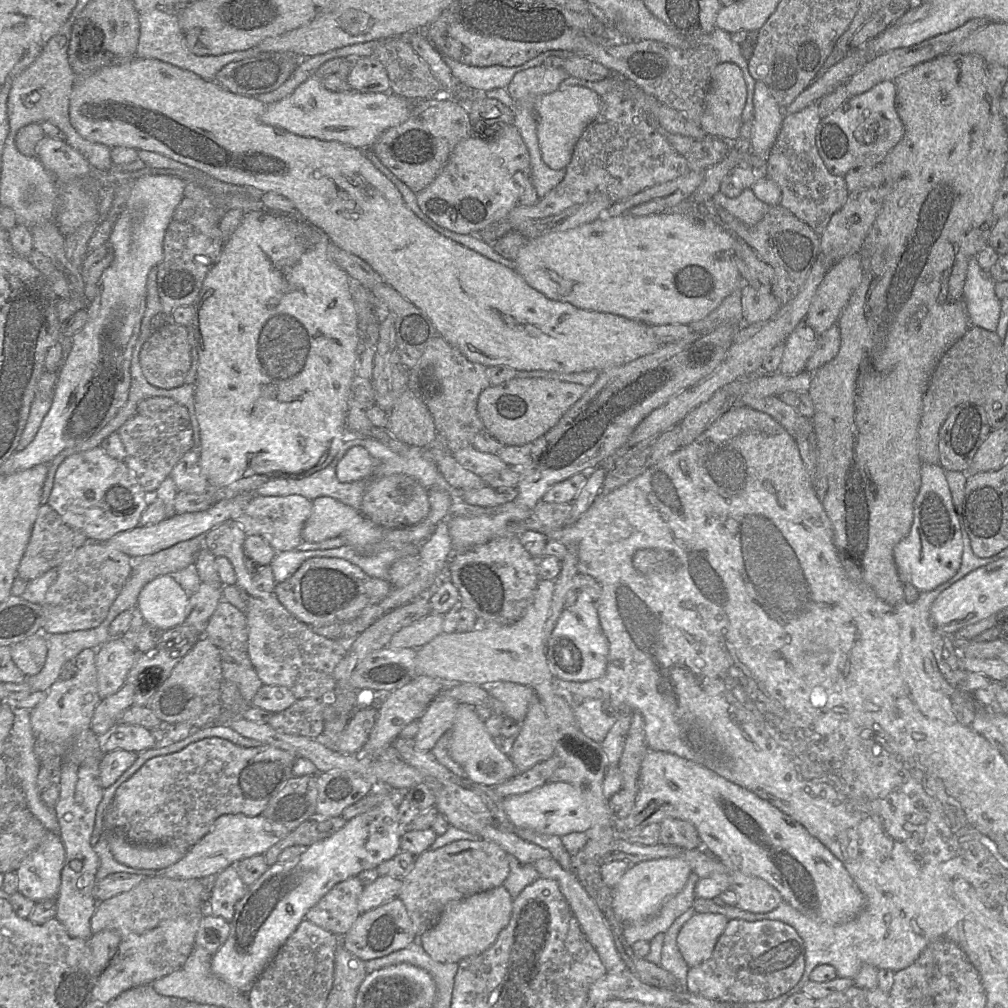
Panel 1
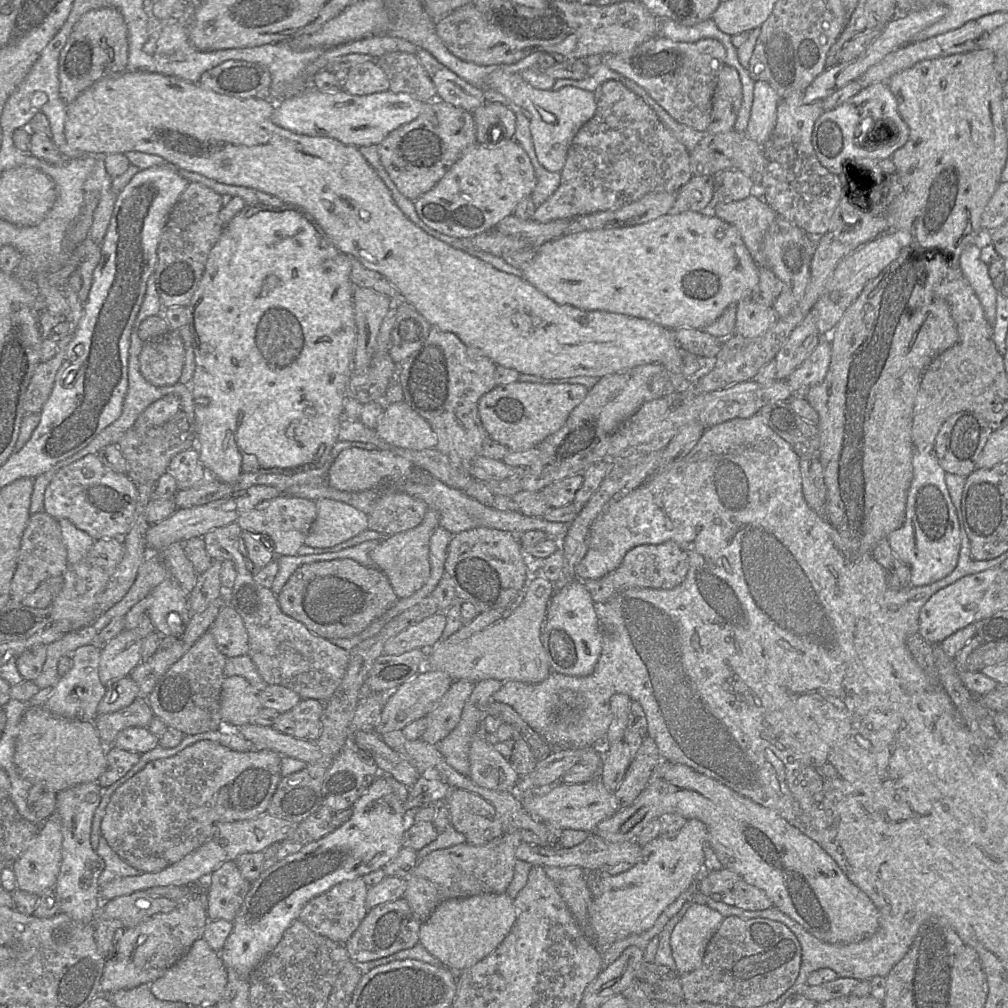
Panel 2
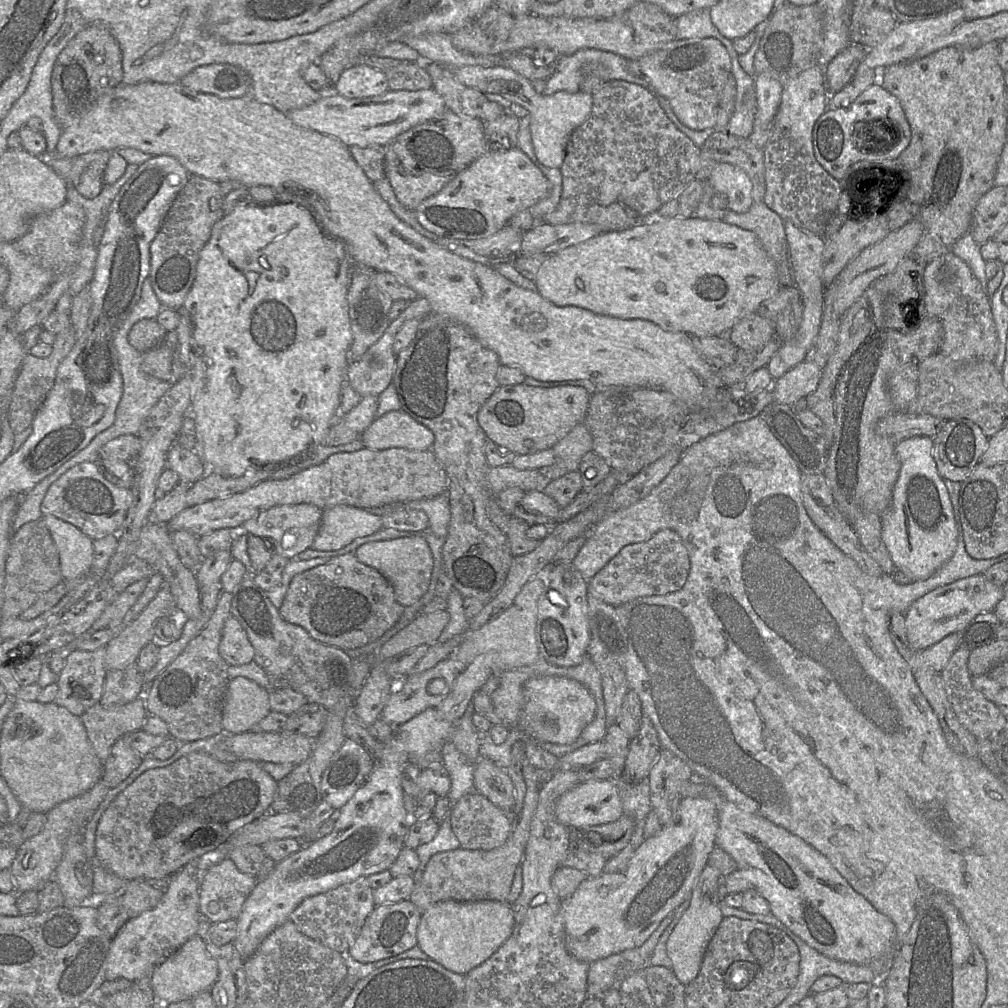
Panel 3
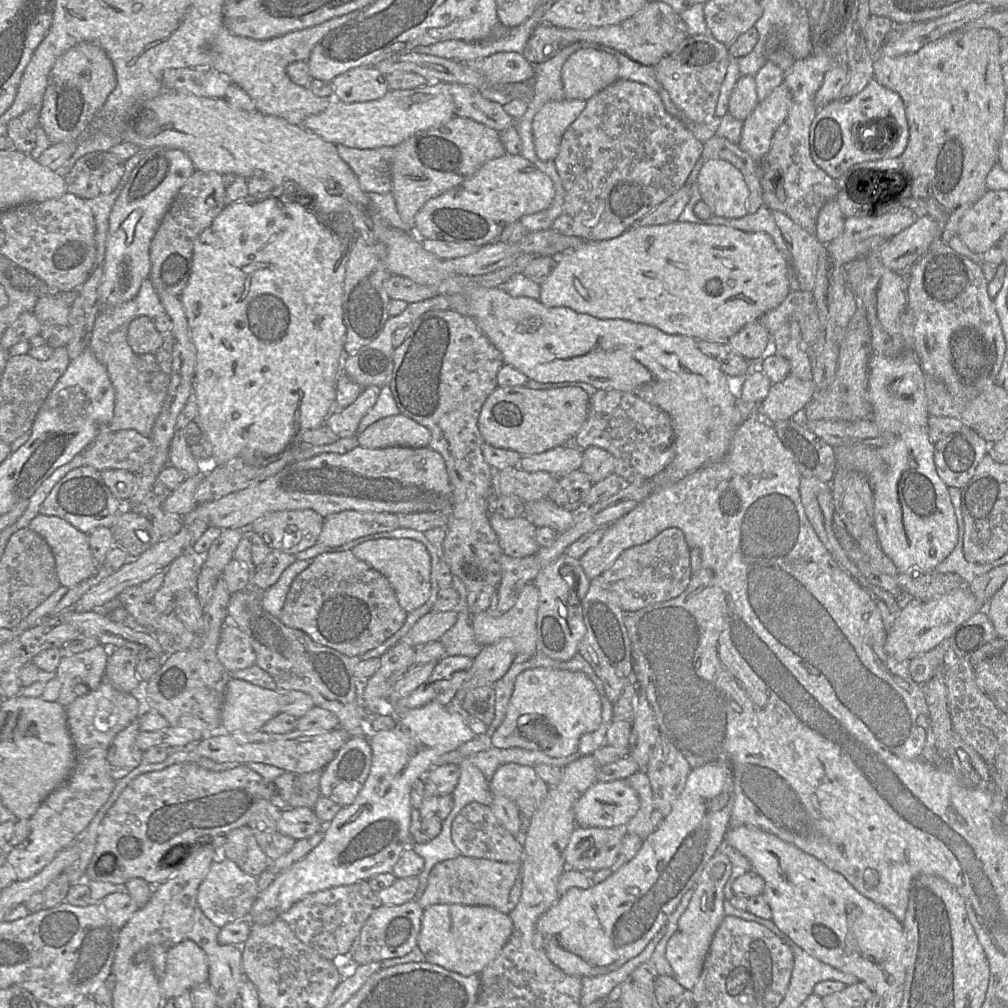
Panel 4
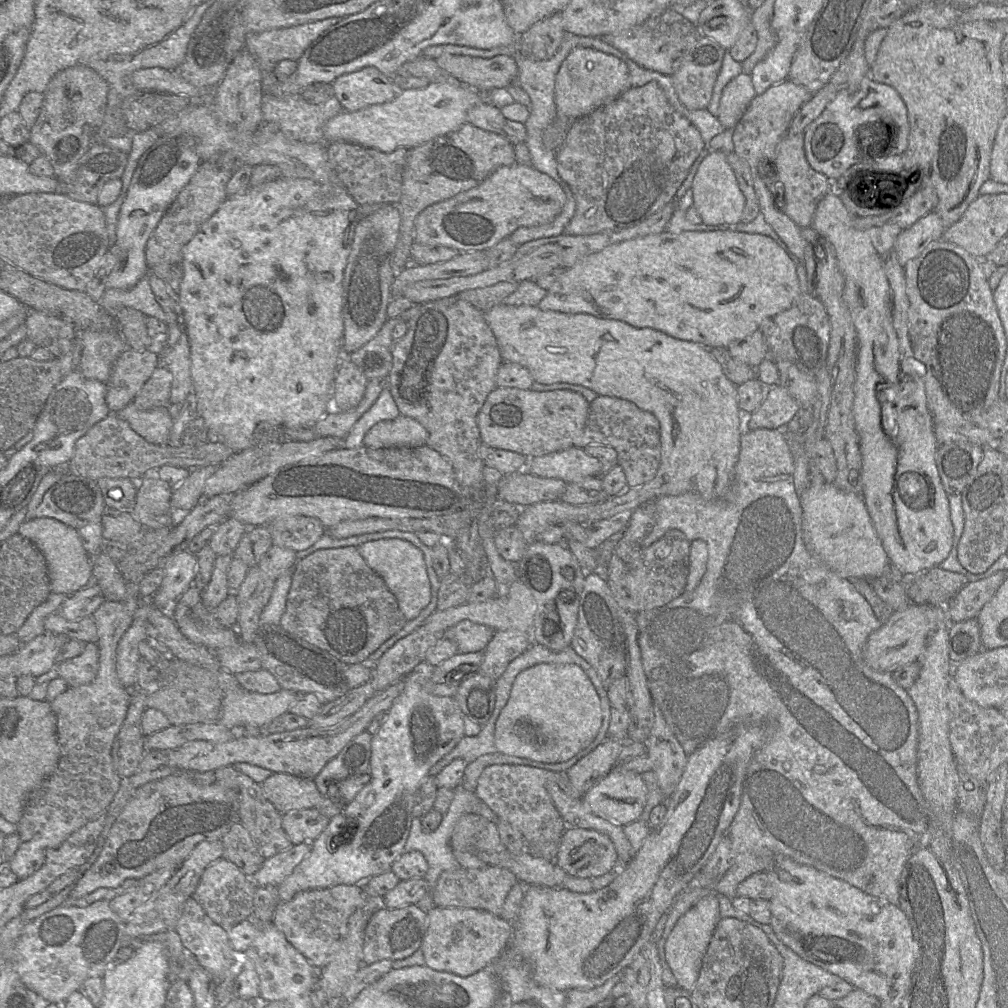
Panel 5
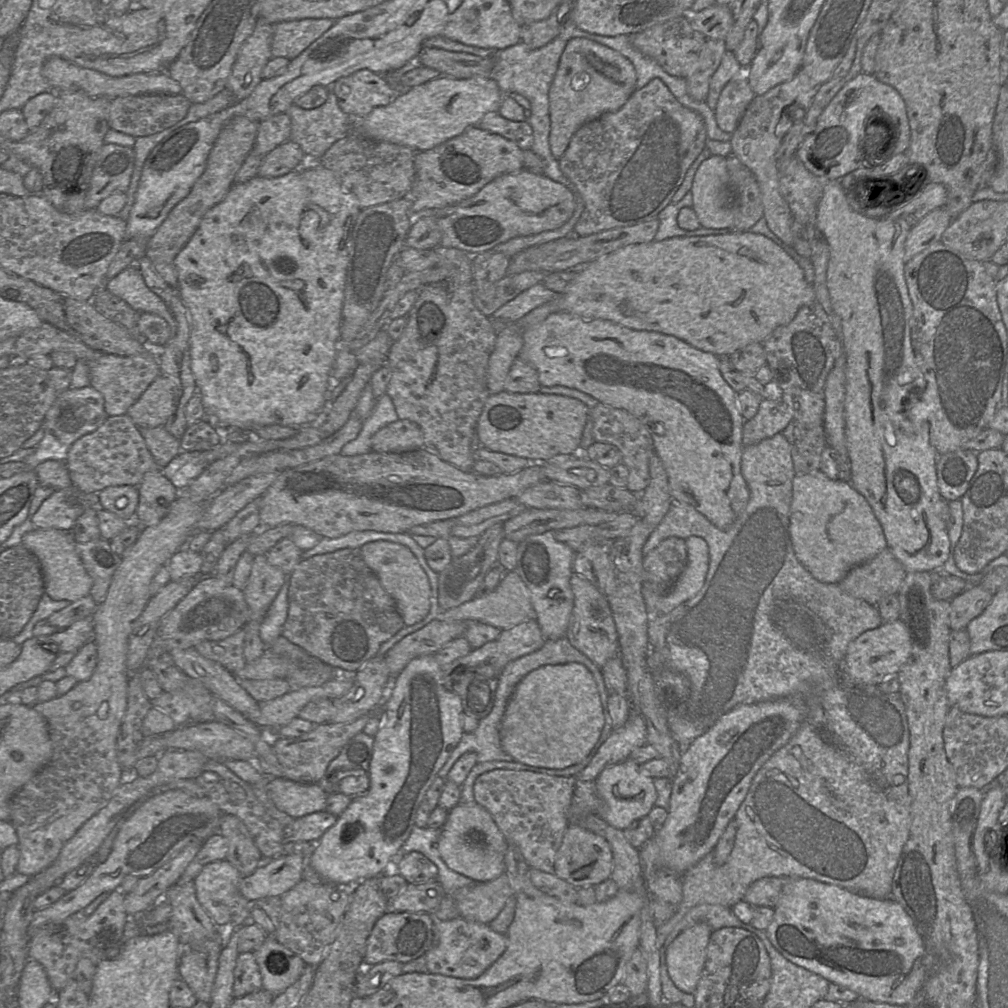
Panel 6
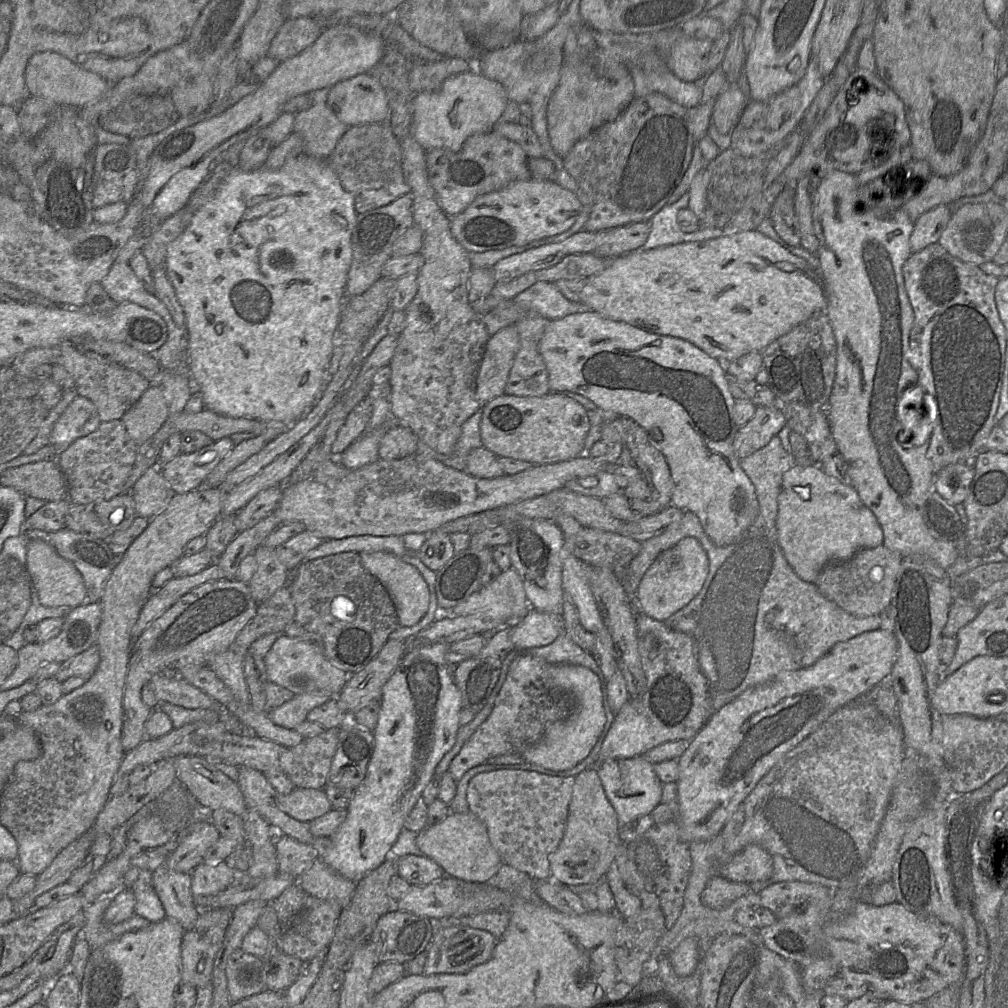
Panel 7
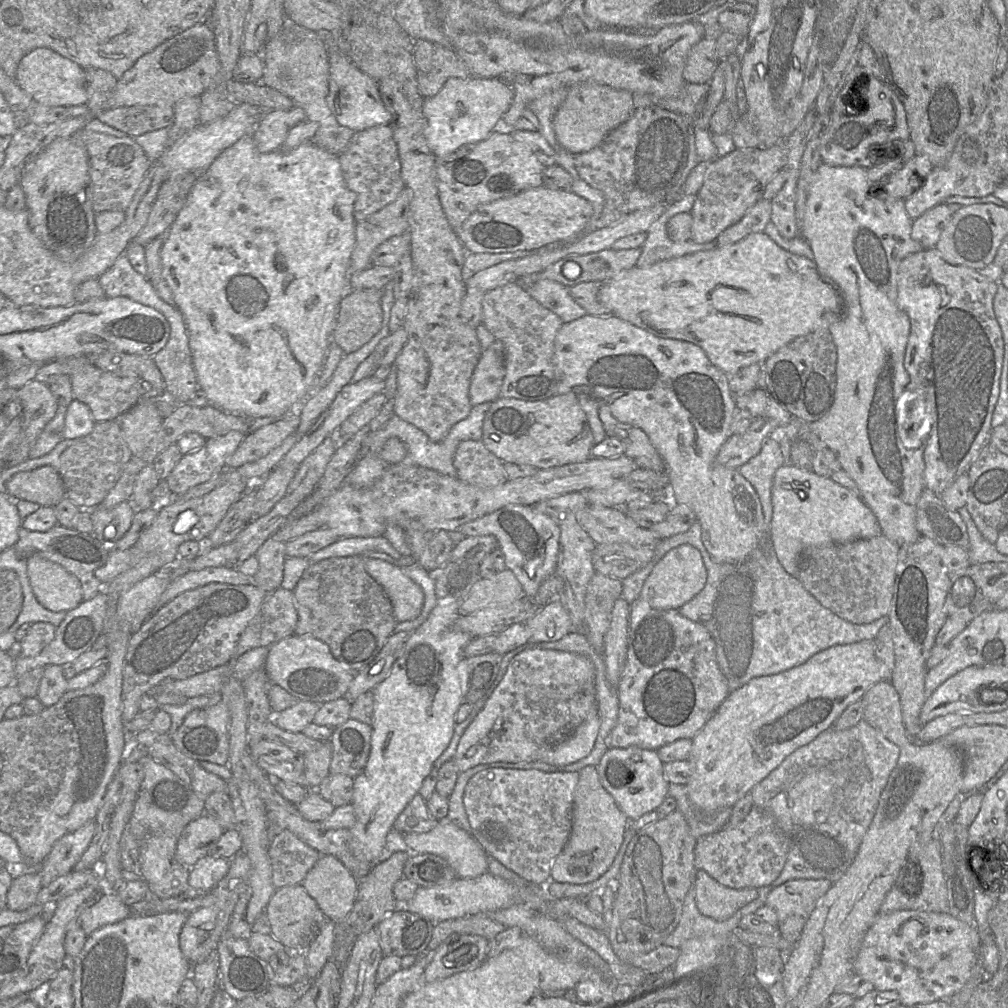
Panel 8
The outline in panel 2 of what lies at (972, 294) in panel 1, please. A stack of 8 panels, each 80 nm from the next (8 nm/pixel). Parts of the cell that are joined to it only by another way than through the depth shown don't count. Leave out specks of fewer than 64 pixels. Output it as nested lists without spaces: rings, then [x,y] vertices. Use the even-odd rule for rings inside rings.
[[[981,243],[972,244],[966,247],[960,255],[959,268],[976,293],[988,322],[993,325],[996,318],[996,297],[997,289],[989,276],[988,266],[980,258]]]

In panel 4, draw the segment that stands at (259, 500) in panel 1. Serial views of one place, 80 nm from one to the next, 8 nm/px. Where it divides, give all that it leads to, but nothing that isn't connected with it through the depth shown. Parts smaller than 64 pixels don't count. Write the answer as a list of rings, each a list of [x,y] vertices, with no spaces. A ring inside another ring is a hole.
[[[284,510],[264,515],[250,529],[268,534],[273,549],[296,554],[318,542],[323,523],[324,517],[314,510]]]

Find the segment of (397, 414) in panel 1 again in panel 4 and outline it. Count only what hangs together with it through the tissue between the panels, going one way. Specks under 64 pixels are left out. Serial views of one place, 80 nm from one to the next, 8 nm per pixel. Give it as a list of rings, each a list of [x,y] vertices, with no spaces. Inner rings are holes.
[[[402,414],[382,418],[357,434],[359,445],[379,449],[387,447],[427,447],[431,439],[429,429]]]

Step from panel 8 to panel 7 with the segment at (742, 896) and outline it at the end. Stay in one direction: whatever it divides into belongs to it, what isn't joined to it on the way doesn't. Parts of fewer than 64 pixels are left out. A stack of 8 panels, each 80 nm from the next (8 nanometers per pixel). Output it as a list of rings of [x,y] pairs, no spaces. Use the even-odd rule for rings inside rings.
[[[714,876],[707,882],[701,901],[707,908],[720,910],[746,895],[749,890],[750,885],[747,883],[732,882],[722,876]]]

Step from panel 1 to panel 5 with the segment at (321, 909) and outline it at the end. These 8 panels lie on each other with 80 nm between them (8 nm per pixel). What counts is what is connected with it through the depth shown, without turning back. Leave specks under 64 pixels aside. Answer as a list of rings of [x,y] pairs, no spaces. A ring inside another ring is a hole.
[[[364,884],[337,885],[325,889],[313,889],[296,894],[290,901],[280,902],[273,924],[315,968],[326,966],[338,953],[350,928],[350,918],[364,902]]]

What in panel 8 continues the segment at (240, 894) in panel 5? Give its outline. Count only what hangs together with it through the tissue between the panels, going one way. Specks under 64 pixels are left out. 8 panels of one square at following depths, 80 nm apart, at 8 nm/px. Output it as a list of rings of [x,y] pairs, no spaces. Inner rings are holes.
[[[203,856],[189,869],[189,887],[196,891],[211,891],[227,874],[229,862],[222,857]]]

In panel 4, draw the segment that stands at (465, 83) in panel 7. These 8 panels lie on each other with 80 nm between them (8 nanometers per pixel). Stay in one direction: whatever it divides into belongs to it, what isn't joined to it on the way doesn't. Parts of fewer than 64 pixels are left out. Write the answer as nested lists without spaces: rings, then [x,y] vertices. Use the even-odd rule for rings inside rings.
[[[429,82],[414,89],[390,89],[384,97],[373,101],[344,103],[332,99],[327,109],[308,116],[302,126],[334,144],[372,149],[395,147],[418,131],[448,122],[454,115],[454,103],[446,83]]]

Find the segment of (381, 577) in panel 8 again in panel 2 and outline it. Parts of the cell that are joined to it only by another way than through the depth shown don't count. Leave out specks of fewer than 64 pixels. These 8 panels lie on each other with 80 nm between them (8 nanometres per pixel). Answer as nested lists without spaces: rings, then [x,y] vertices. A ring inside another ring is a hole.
[[[428,509],[422,522],[414,528],[398,532],[381,541],[372,551],[374,566],[389,579],[398,598],[411,596],[419,590],[430,576],[429,541],[439,525],[439,513]]]

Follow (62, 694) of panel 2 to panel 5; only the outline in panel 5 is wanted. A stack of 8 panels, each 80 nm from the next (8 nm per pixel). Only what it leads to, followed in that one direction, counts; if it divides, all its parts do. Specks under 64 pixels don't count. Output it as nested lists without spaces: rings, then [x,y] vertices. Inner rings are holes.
[[[86,643],[82,654],[57,664],[60,678],[67,681],[70,687],[91,683],[99,668],[99,649],[96,643]]]

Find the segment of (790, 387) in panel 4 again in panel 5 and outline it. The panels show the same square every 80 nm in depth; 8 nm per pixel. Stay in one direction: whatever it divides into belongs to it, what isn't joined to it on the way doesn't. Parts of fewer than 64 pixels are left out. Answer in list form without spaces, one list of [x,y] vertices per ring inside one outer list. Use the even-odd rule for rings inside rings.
[[[782,385],[767,387],[766,396],[757,411],[746,415],[746,429],[782,430],[801,409]]]

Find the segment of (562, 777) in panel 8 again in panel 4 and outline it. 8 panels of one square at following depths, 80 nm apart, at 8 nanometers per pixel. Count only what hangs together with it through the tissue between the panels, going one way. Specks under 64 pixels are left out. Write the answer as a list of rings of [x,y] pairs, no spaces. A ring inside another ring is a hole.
[[[518,763],[501,765],[489,780],[493,795],[513,800],[521,813],[525,827],[547,796],[549,786],[537,774],[536,768]]]

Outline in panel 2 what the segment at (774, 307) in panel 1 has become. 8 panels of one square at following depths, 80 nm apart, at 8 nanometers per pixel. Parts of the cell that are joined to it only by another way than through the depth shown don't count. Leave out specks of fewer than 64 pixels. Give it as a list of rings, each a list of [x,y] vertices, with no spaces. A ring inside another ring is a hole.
[[[746,297],[737,303],[734,333],[756,337],[766,332],[778,319],[772,306],[754,302]]]

